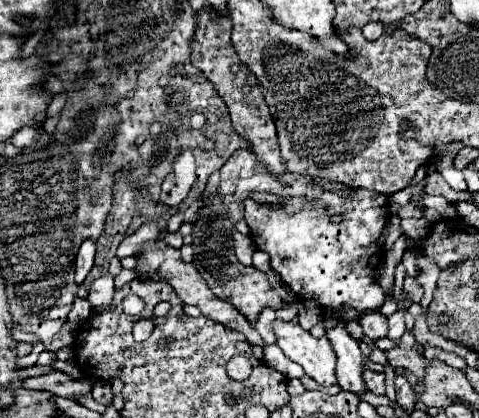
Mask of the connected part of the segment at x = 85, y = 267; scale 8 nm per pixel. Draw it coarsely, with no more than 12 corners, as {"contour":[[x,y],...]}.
{"contour":[[85,240],[75,260],[75,282],[81,284],[95,258],[95,242]]}

